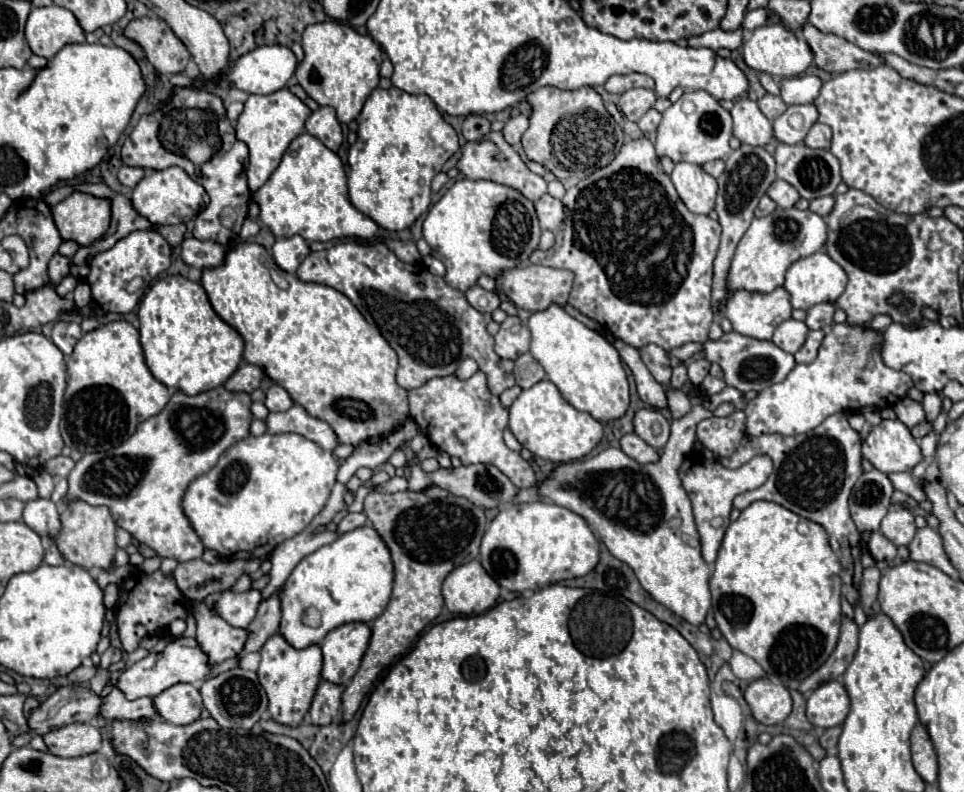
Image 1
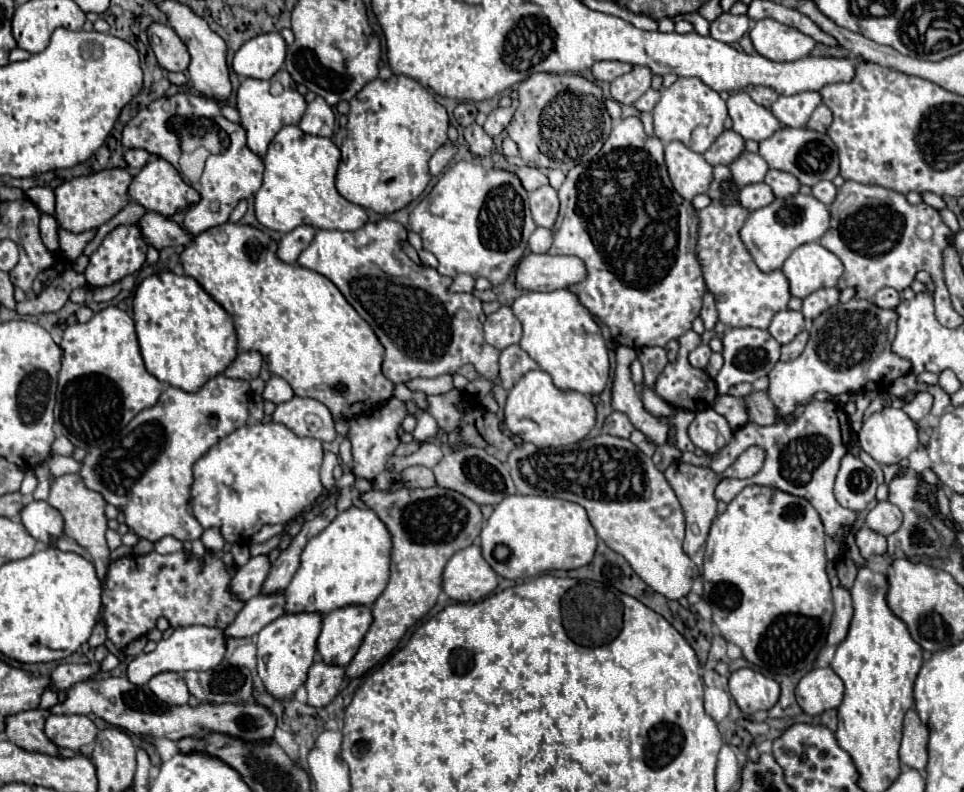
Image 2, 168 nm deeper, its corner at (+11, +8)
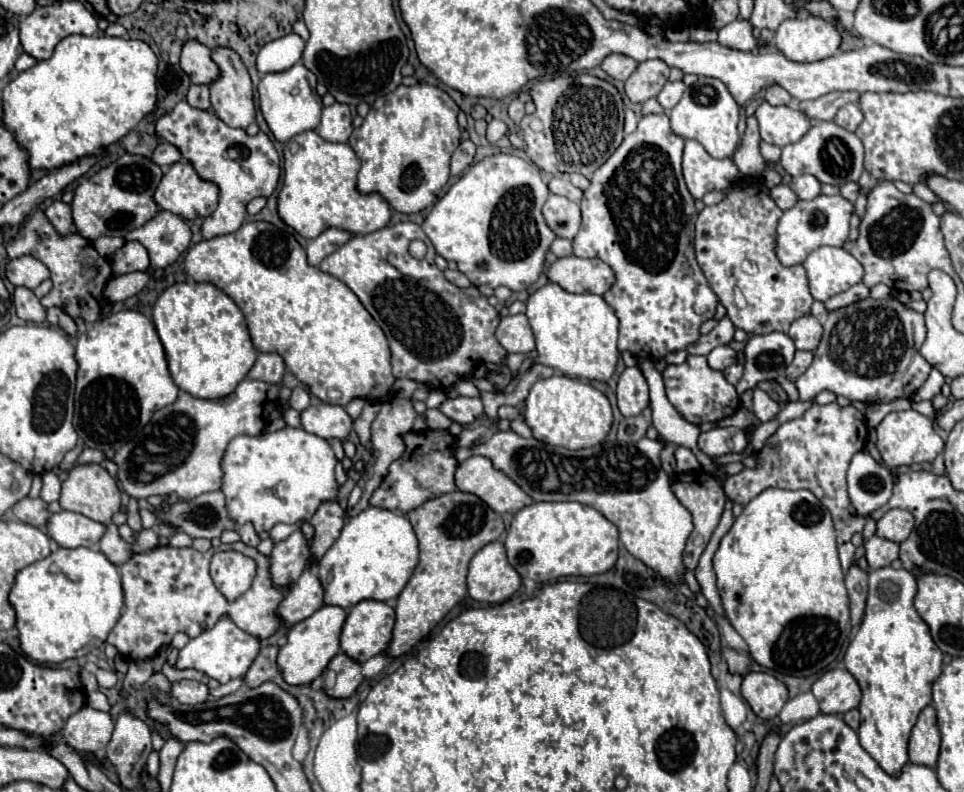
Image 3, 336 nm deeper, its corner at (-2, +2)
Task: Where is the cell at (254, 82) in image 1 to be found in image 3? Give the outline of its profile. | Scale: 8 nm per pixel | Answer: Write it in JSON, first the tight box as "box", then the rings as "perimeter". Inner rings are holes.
{"box":[256,34,304,74],"perimeter":[[[286,34],[278,40],[268,42],[256,58],[256,68],[260,74],[272,74],[272,72],[284,72],[292,68],[296,62],[300,62],[304,52],[304,40],[298,34]]]}

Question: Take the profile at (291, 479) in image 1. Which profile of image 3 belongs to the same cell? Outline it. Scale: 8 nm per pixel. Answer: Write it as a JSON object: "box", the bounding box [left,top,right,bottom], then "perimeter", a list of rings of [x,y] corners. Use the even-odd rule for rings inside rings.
{"box":[220,426,338,534],"perimeter":[[[286,426],[258,436],[236,436],[224,450],[220,466],[224,474],[220,490],[226,496],[230,520],[238,526],[250,522],[256,534],[264,534],[280,522],[296,524],[310,520],[322,502],[338,498],[332,446],[302,428]]]}

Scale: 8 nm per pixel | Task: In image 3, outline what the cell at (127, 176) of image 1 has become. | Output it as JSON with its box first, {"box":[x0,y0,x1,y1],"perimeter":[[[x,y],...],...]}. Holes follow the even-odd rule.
{"box":[152,142,180,168],"perimeter":[[[160,142],[152,154],[152,162],[158,164],[160,168],[168,168],[178,160],[180,160],[180,152],[168,142]]]}

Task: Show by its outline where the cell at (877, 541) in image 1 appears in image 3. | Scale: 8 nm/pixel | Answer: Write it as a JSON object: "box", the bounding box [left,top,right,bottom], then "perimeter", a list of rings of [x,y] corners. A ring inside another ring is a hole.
{"box":[864,534,898,570],"perimeter":[[[876,534],[870,540],[866,540],[864,550],[866,550],[866,560],[870,570],[890,566],[898,558],[898,544],[892,540],[880,538]]]}

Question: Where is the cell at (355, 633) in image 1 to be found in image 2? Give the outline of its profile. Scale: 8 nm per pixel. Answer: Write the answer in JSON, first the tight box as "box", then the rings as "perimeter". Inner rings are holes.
{"box":[317,604,373,666],"perimeter":[[[351,604],[323,616],[323,630],[317,640],[321,658],[329,664],[347,666],[357,654],[365,632],[373,622],[369,606]]]}

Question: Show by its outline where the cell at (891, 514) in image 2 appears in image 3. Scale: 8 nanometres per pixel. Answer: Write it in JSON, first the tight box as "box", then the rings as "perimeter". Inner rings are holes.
{"box":[876,510,914,542],"perimeter":[[[888,510],[880,520],[878,520],[878,530],[876,534],[880,538],[892,540],[892,542],[902,542],[910,536],[914,528],[914,516],[908,510]]]}

